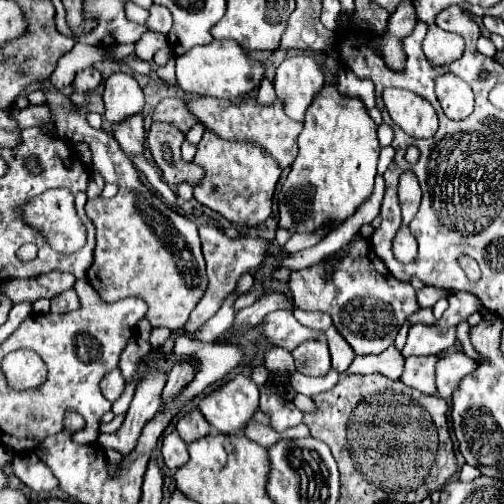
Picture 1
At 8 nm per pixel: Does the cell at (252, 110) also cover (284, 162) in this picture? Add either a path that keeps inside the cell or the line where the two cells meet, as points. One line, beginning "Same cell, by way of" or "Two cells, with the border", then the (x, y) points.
Same cell, by way of (262, 138)

